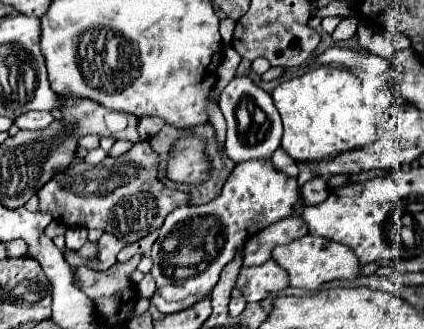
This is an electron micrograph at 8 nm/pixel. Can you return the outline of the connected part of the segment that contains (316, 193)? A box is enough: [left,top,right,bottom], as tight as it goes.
[302,176,330,206]

